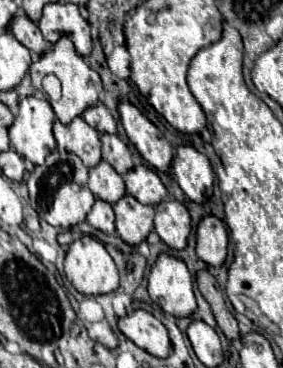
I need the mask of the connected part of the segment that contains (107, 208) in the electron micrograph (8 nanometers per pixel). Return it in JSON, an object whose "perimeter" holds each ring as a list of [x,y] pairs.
{"perimeter":[[[96,199],[94,207],[90,209],[88,213],[88,223],[104,233],[114,233],[114,211],[112,211],[112,205],[102,201],[102,199]]]}

